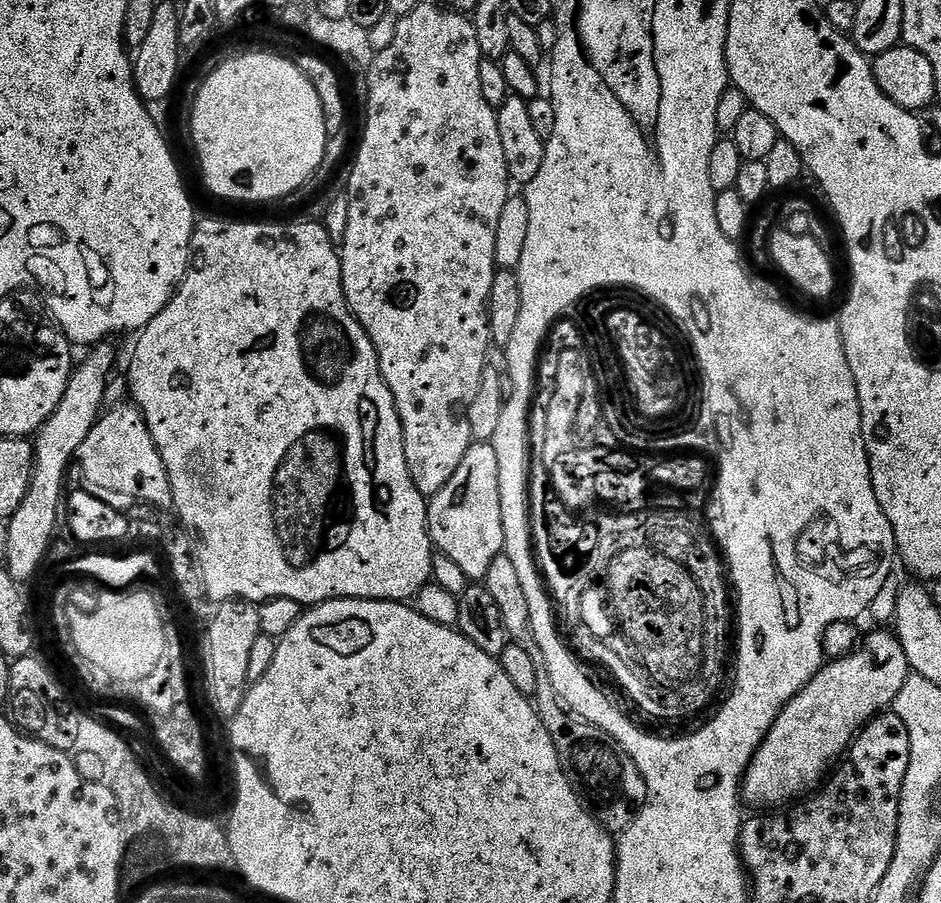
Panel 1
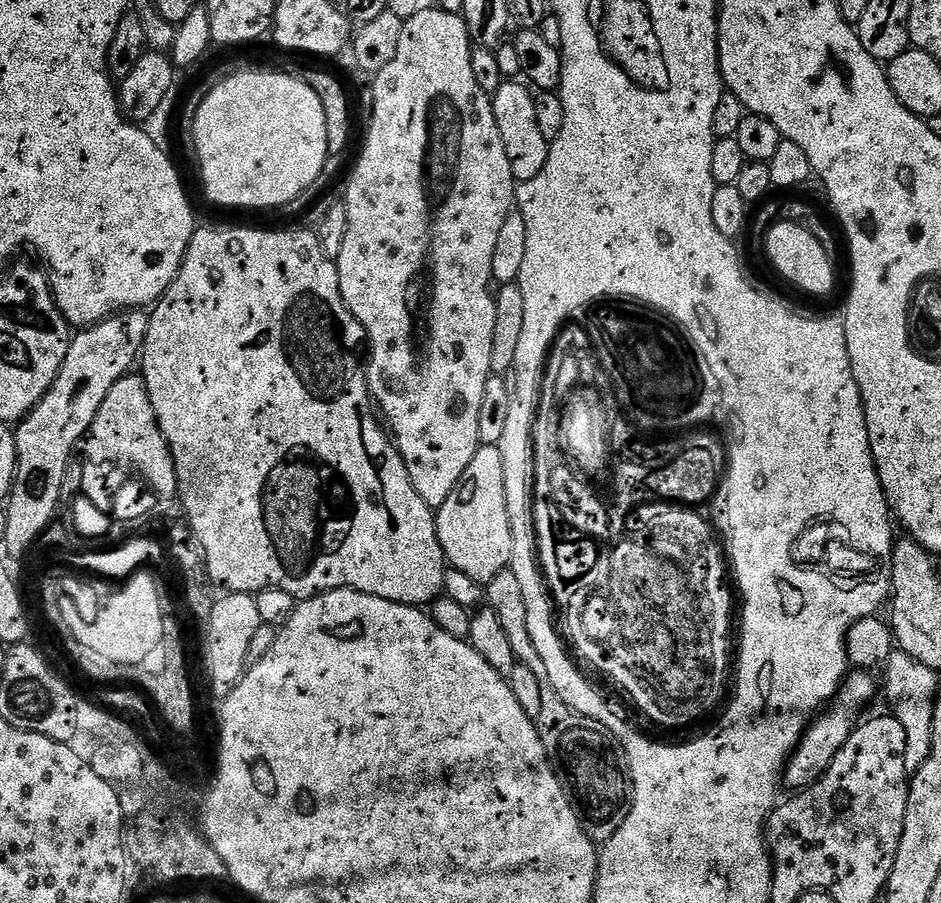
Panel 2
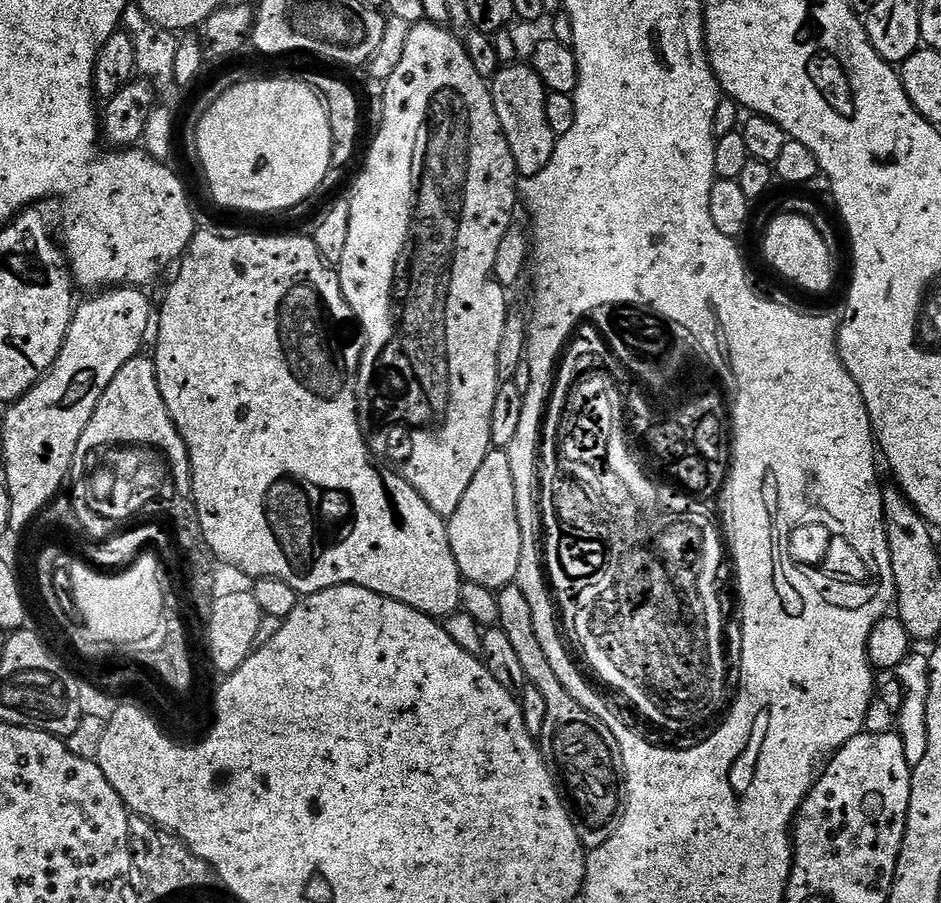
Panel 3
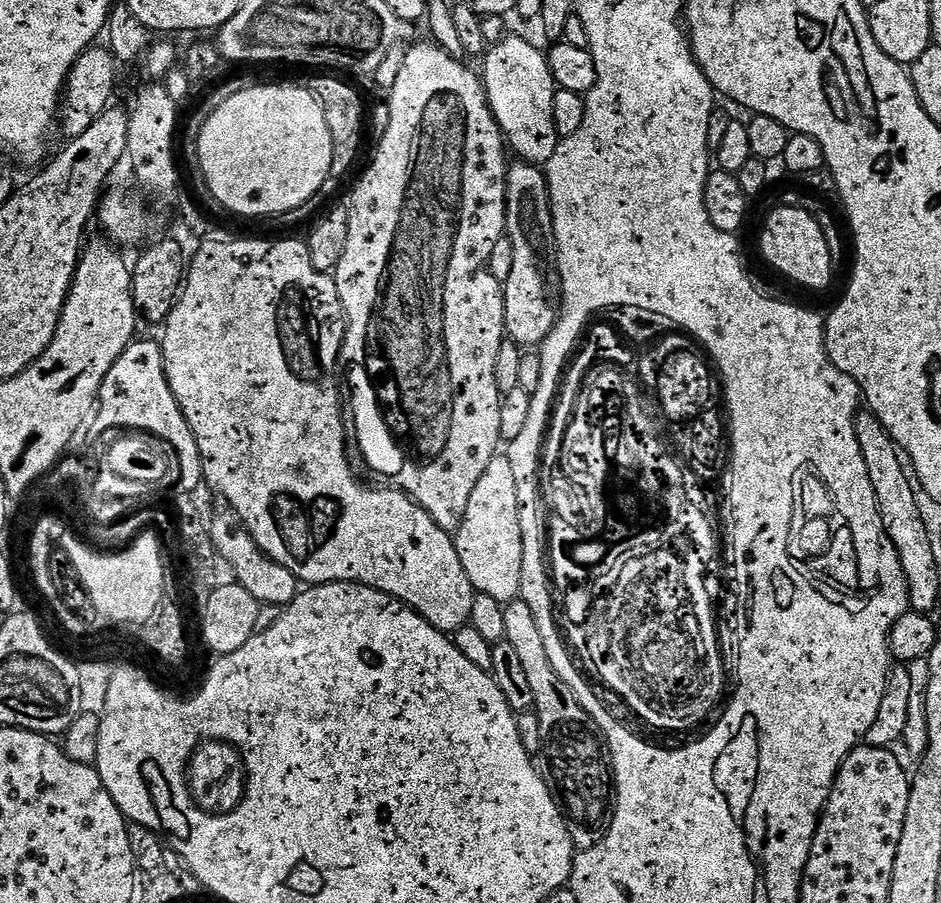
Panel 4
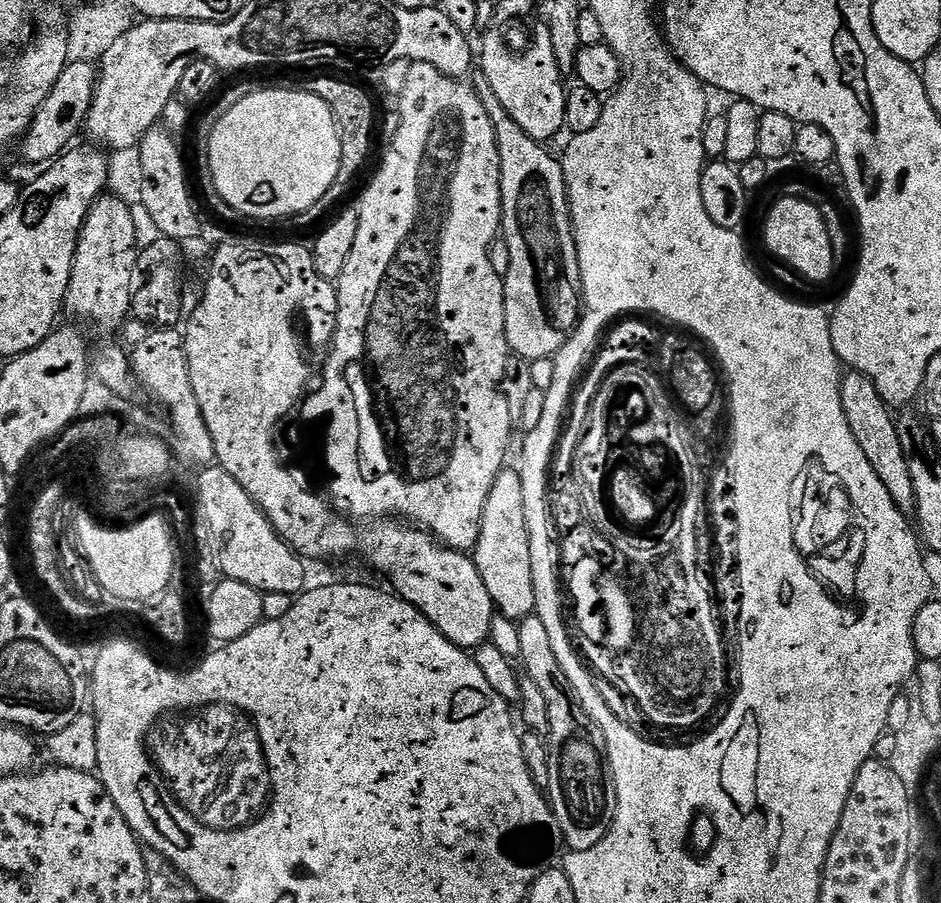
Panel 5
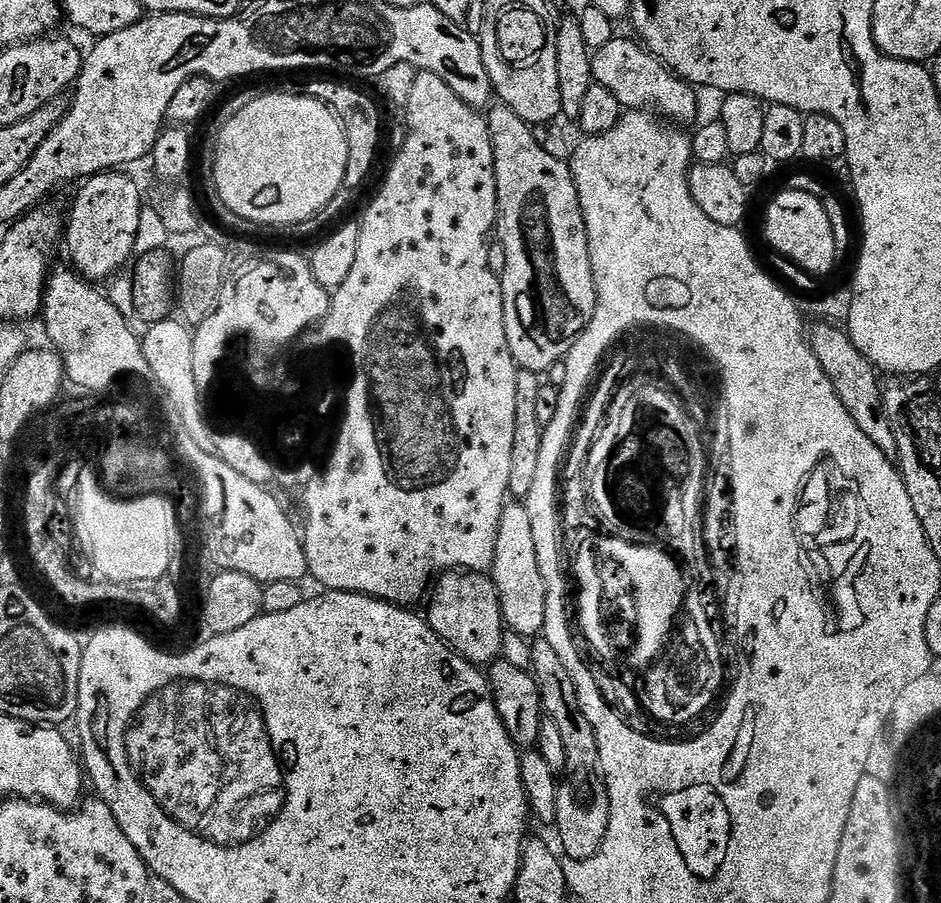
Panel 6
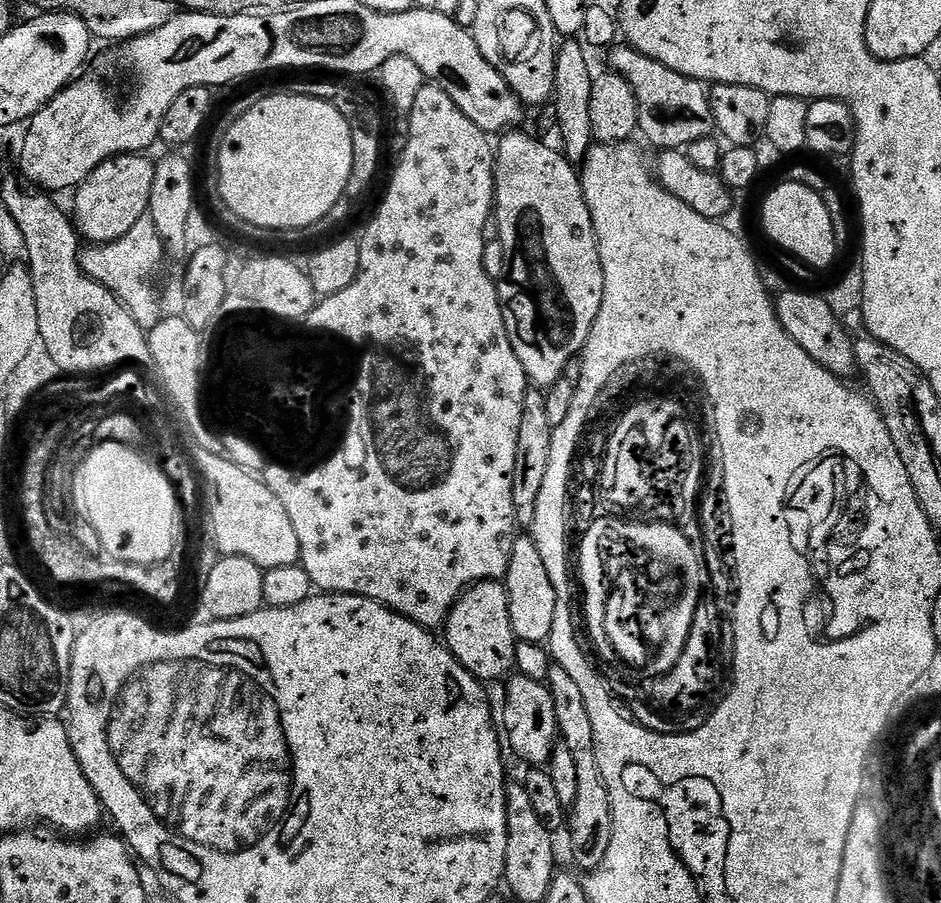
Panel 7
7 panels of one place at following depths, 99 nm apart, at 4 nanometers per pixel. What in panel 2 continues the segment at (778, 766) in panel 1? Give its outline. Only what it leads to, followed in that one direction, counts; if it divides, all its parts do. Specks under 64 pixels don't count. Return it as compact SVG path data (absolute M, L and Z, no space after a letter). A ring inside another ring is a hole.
M864 670L853 671L841 684L831 707L823 711L809 725L803 739L800 740L800 744L795 752L789 756L788 763L784 765L782 780L787 787L789 784L792 790L809 788L811 784L815 784L824 775L824 772L830 766L830 762L834 762L838 750L842 750L842 746L850 738L854 721L857 719L855 716L876 696L876 680L872 676L875 675Z

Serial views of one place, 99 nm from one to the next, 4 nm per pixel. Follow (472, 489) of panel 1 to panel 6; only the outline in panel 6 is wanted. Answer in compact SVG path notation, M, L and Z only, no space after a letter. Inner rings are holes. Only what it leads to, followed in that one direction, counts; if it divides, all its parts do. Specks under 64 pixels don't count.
M509 502L504 505L490 575L500 595L505 629L529 638L539 637L546 622L546 582L542 582L542 570L538 570L538 554L534 551L530 514L526 514L523 503Z

